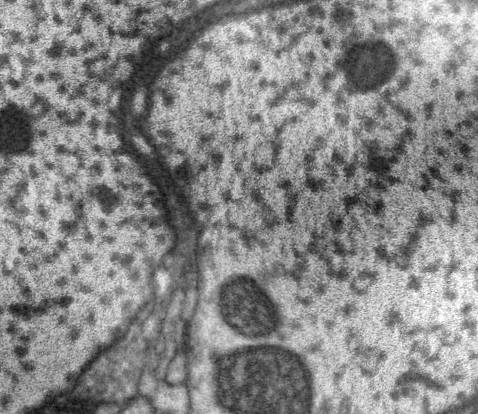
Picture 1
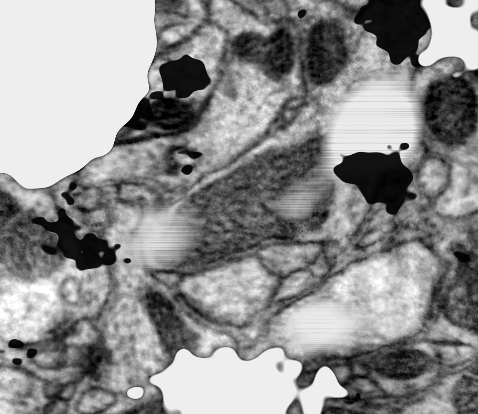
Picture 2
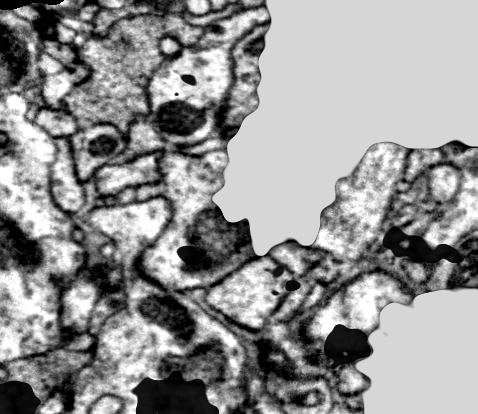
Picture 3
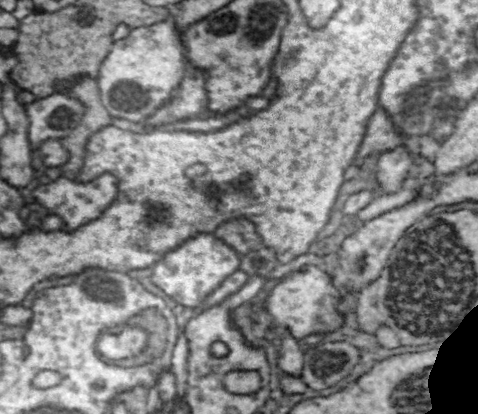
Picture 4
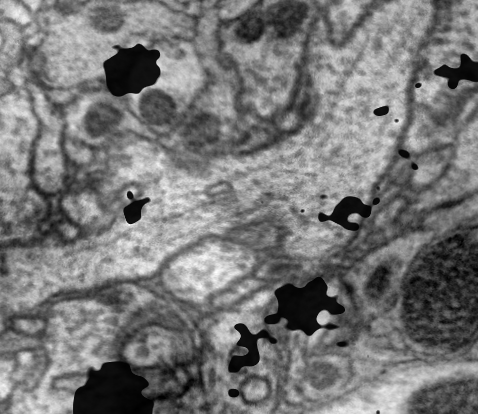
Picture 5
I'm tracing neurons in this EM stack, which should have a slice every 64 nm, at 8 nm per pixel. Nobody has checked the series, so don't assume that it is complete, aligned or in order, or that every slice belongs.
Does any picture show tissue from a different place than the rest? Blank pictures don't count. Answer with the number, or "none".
1

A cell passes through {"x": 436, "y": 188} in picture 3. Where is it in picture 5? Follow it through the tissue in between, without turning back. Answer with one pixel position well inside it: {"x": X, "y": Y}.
{"x": 427, "y": 169}

